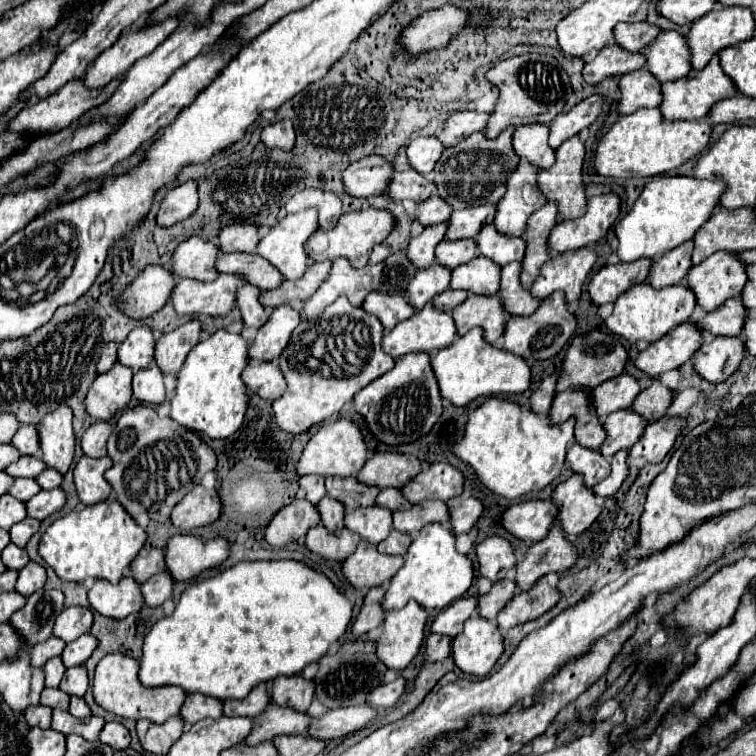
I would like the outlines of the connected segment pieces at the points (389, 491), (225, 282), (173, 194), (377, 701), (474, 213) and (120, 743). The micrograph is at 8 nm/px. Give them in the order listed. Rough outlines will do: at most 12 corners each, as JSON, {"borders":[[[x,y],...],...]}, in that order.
{"borders":[[[380,490],[376,506],[384,506],[392,512],[408,510],[406,502],[400,490]],[[238,278],[178,280],[170,302],[180,316],[224,316]],[[196,182],[172,188],[160,202],[156,224],[172,226],[198,206]],[[404,678],[374,688],[366,704],[390,708],[404,692]],[[494,206],[456,210],[444,240],[476,238],[494,220]],[[106,722],[98,738],[112,750],[130,744],[128,730],[118,722]]]}

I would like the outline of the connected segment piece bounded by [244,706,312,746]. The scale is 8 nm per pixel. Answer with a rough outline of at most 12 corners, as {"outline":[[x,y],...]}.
{"outline":[[268,706],[252,720],[244,744],[304,734],[312,718]]}

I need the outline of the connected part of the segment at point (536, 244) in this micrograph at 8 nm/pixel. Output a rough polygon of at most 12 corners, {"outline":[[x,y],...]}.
{"outline":[[546,202],[526,222],[520,282],[530,288],[550,260],[546,238],[556,206]]}

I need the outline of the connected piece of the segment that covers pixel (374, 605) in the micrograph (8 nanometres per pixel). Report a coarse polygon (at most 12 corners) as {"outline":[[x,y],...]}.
{"outline":[[370,588],[352,624],[364,636],[382,624],[384,588]]}

